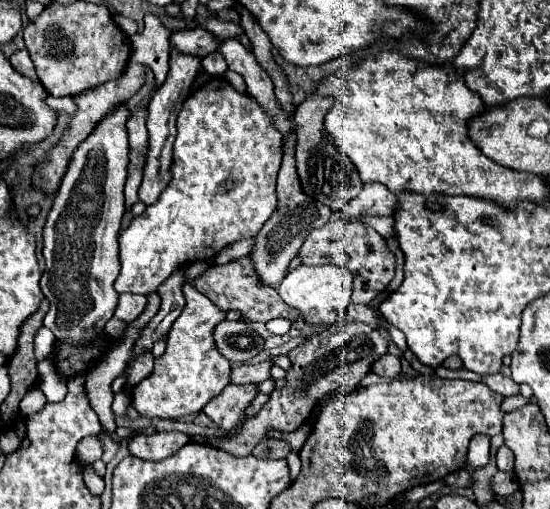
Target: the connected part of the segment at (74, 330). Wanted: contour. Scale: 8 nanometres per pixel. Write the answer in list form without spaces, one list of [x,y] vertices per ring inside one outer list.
[[[127,103],[119,105],[77,147],[43,227],[47,267],[41,277],[41,291],[51,301],[43,325],[57,339],[75,341],[75,345],[87,345],[95,333],[103,333],[119,301],[113,283],[119,275],[117,237],[125,211],[123,187],[129,171],[129,113]]]

